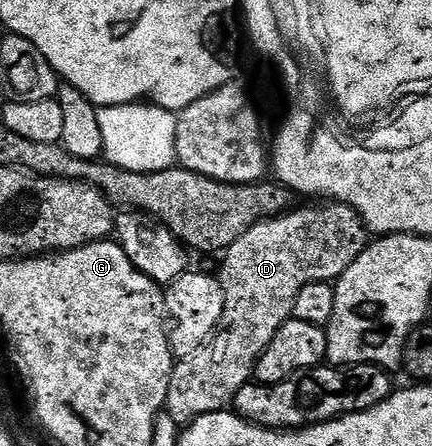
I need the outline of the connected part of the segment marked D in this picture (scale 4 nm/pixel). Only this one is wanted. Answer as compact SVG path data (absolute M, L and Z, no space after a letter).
M341 203L306 204L310 205L303 209L295 207L289 213L281 213L278 217L252 227L252 231L244 231L244 235L240 235L232 247L224 250L220 272L224 291L222 322L207 344L175 364L165 410L176 422L189 423L209 413L223 412L233 402L240 387L251 384L256 363L260 355L264 355L268 343L276 339L276 331L280 331L280 327L293 318L296 295L300 295L300 290L308 287L308 283L337 282L366 250L368 230L362 222L362 216L352 207Z

